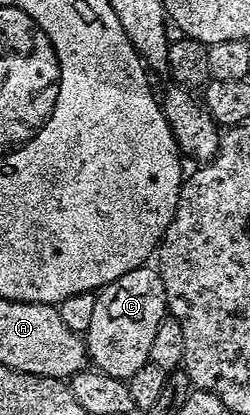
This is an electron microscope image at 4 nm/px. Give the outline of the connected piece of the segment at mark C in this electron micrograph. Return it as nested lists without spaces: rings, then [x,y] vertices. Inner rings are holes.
[[[140,267],[113,279],[98,290],[93,303],[93,320],[85,334],[90,364],[100,373],[124,379],[149,362],[149,346],[163,317],[168,316],[167,296],[158,268]]]

